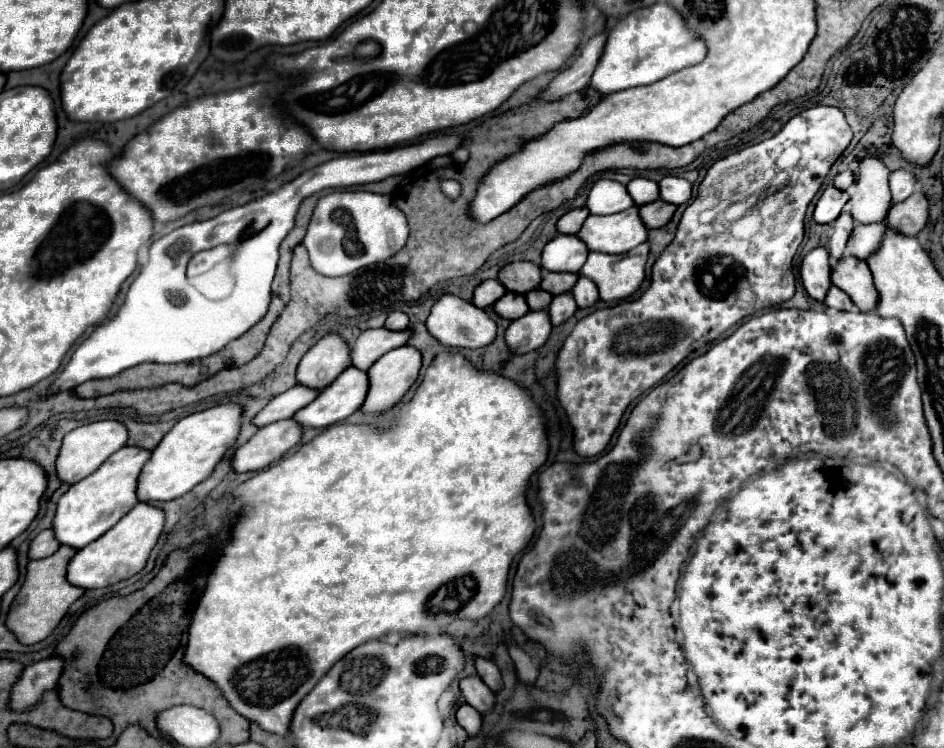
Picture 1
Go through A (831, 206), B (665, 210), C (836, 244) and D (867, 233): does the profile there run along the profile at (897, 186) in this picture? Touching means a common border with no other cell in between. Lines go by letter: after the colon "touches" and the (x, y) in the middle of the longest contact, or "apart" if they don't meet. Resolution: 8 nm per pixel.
A: apart
B: apart
C: apart
D: apart

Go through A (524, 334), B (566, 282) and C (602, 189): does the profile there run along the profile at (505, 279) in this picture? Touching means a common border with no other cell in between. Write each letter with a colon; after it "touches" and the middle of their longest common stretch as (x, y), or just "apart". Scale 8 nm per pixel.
A: apart
B: touches (540, 278)
C: apart

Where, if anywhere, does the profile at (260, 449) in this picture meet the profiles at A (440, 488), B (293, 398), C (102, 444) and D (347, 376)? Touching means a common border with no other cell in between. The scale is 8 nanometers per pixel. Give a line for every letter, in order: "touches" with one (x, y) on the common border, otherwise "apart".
A: touches (270, 465)
B: touches (275, 421)
C: apart
D: touches (297, 423)

